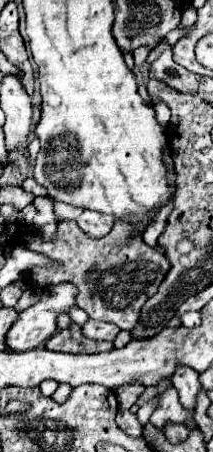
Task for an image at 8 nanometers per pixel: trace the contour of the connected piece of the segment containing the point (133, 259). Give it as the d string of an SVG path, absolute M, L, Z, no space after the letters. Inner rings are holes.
M116 220L112 230L102 238L92 238L86 232L80 230L80 226L70 222L58 224L58 234L50 242L42 242L42 238L22 238L22 244L28 248L34 248L36 252L42 252L54 260L58 260L62 266L58 268L34 268L30 274L30 282L34 288L42 290L50 284L58 282L74 282L78 284L78 308L86 310L90 318L112 322L120 330L132 330L138 322L140 310L146 304L150 296L154 296L160 288L160 284L166 278L166 272L170 270L170 260L160 248L150 248L144 244L142 234L138 234L138 228L134 228L134 222L130 220ZM90 266L96 266L96 272L92 278L86 278L86 272Z

